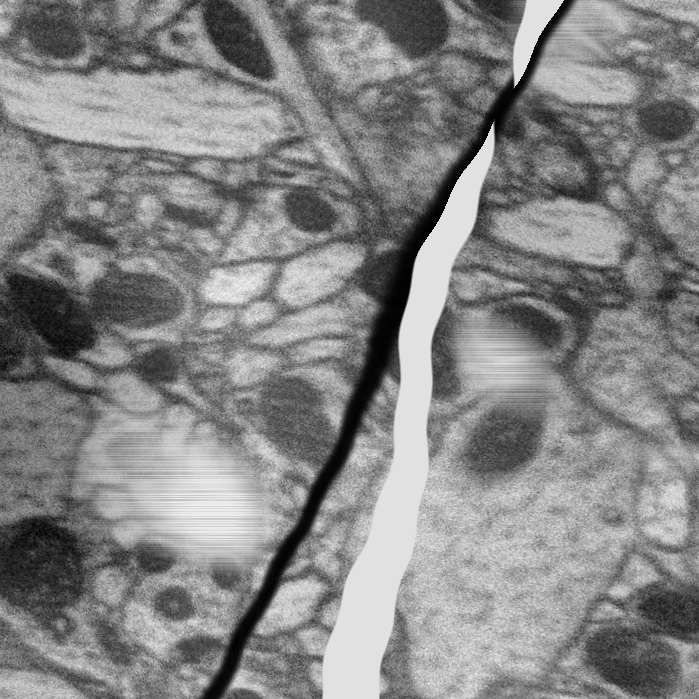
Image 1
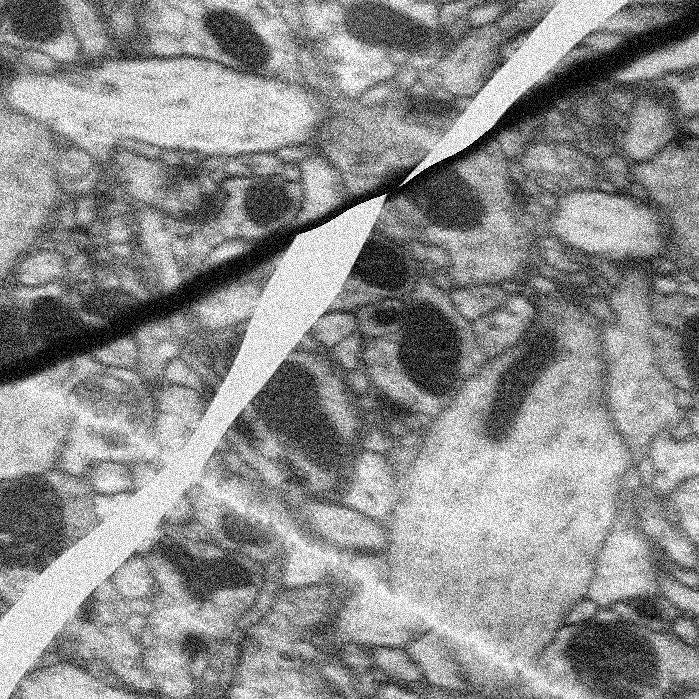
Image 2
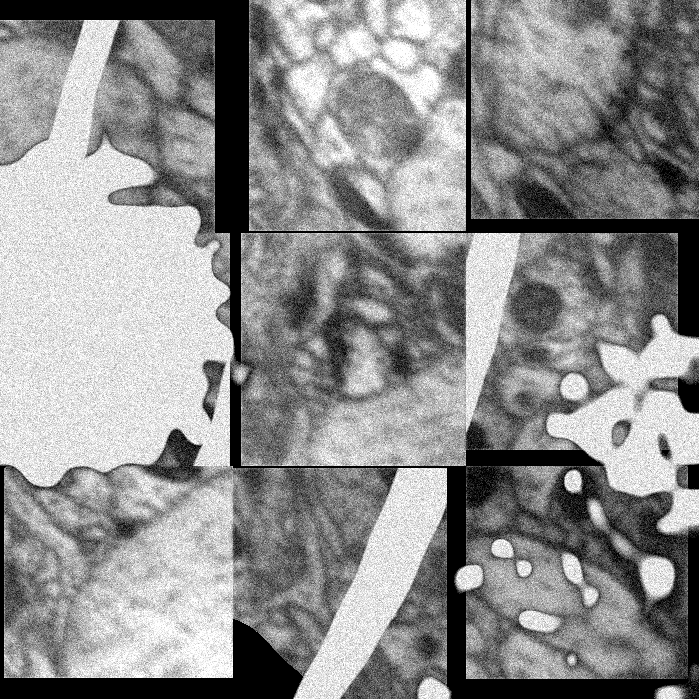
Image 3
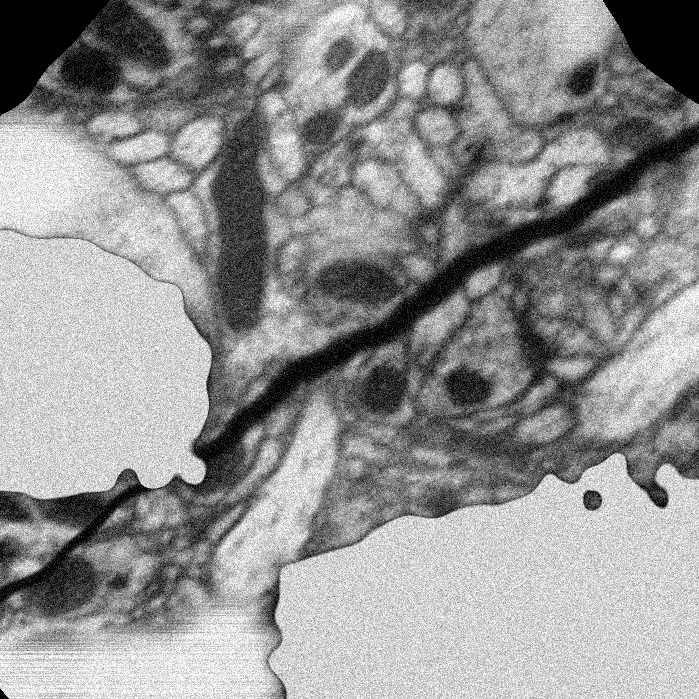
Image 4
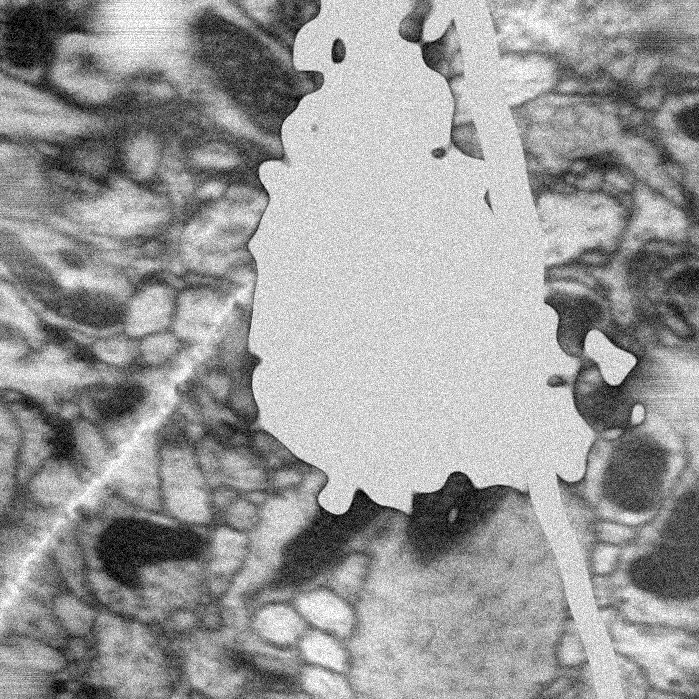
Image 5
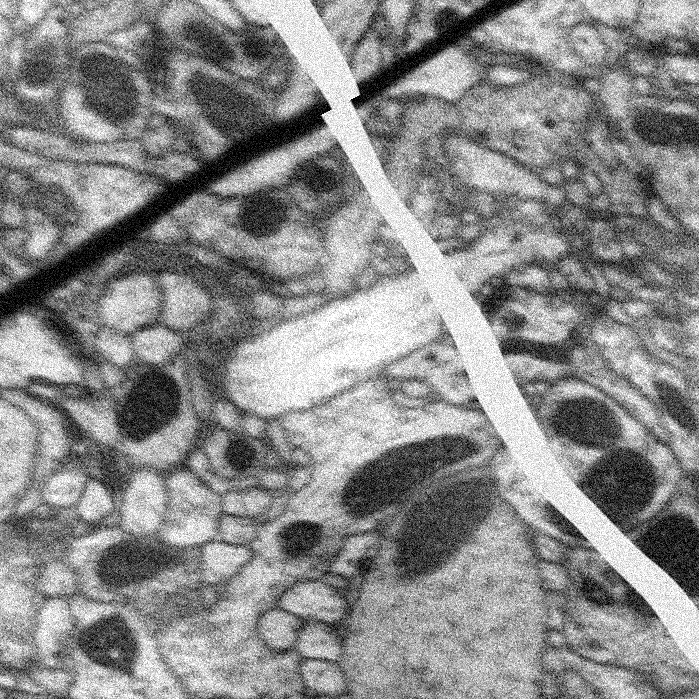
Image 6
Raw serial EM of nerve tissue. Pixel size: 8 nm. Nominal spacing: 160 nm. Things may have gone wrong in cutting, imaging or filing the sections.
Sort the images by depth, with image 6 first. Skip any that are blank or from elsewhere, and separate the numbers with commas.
6, 5, 4, 1, 2, 3

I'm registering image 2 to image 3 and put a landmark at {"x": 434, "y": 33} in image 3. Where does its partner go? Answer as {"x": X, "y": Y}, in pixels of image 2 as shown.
{"x": 90, "y": 508}

